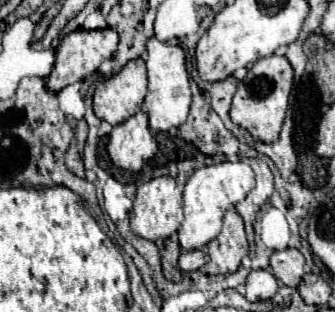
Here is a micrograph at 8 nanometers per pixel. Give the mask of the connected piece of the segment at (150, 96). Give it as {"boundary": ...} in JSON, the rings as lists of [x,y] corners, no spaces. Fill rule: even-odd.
{"boundary":[[[151,37],[147,41],[147,71],[149,71],[149,93],[145,97],[145,111],[149,115],[149,127],[153,131],[169,131],[185,123],[191,105],[189,73],[185,67],[185,51],[179,45],[167,45]]]}

